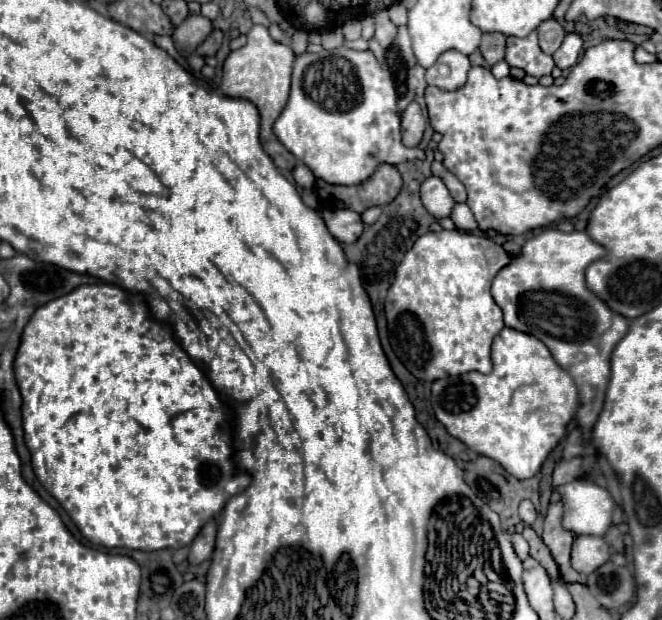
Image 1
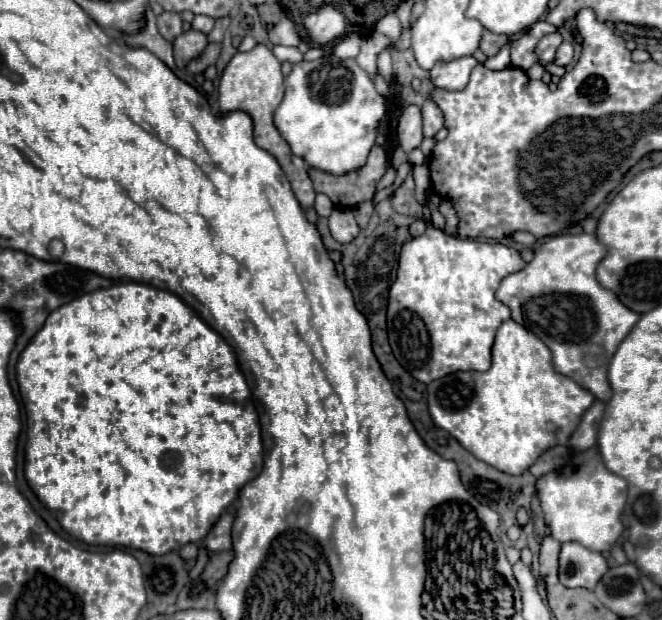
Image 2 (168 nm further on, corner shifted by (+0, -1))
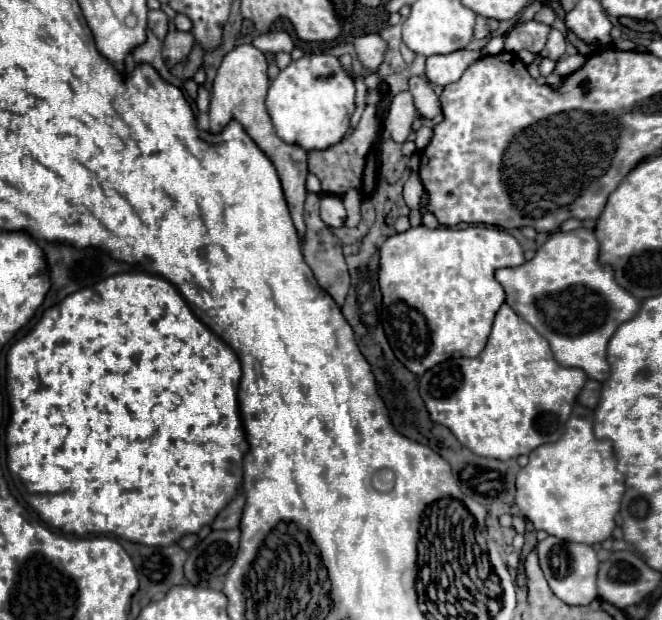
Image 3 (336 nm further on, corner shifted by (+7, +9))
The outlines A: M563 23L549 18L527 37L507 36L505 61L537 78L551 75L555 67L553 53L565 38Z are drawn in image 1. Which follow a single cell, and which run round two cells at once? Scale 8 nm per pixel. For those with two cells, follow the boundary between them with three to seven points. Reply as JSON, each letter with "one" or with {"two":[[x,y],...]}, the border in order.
{"A":{"two":[[536,29],[538,45],[551,56]]}}

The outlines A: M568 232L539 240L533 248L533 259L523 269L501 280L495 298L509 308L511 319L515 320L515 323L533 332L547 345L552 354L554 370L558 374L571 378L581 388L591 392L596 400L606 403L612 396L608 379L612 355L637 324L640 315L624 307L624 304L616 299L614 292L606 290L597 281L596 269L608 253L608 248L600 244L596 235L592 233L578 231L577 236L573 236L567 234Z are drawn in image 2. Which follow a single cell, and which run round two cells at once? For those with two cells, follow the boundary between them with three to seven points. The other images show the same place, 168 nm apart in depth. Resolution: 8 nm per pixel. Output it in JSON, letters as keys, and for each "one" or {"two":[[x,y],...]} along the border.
{"A":"one"}

